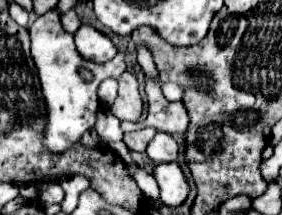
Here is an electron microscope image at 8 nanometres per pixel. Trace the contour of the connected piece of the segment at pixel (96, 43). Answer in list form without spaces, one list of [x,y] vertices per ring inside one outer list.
[[[81,26],[75,32],[75,46],[85,60],[93,60],[97,64],[105,64],[117,54],[113,42],[93,26]]]

